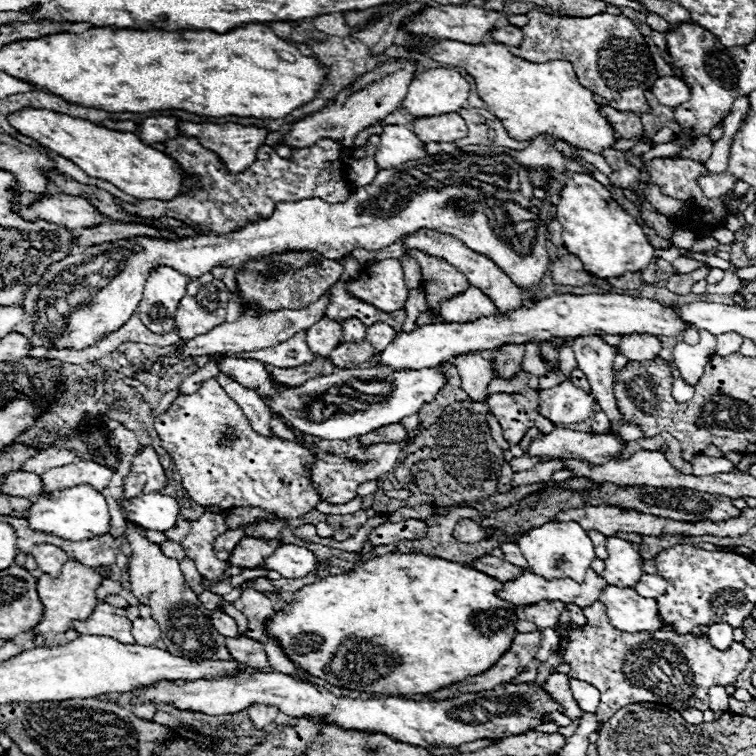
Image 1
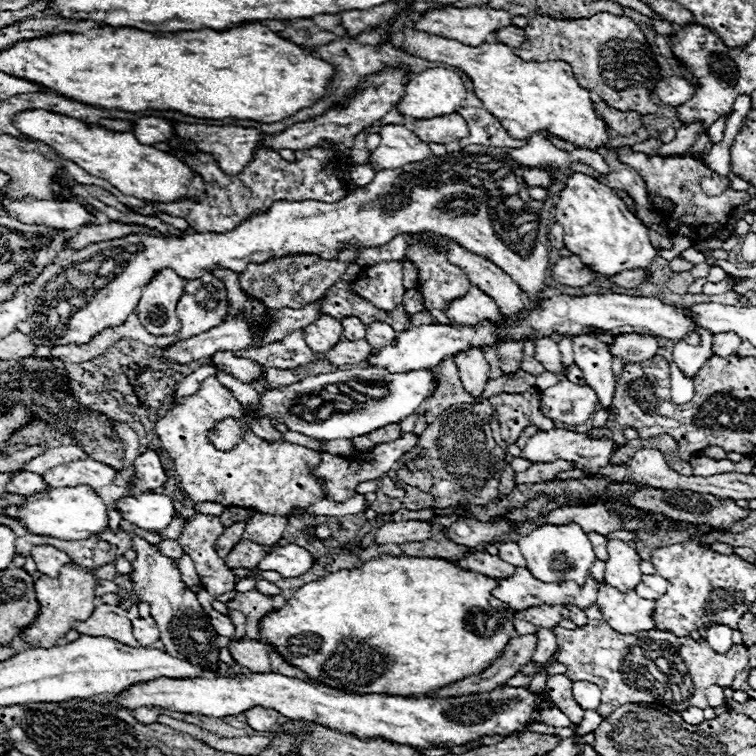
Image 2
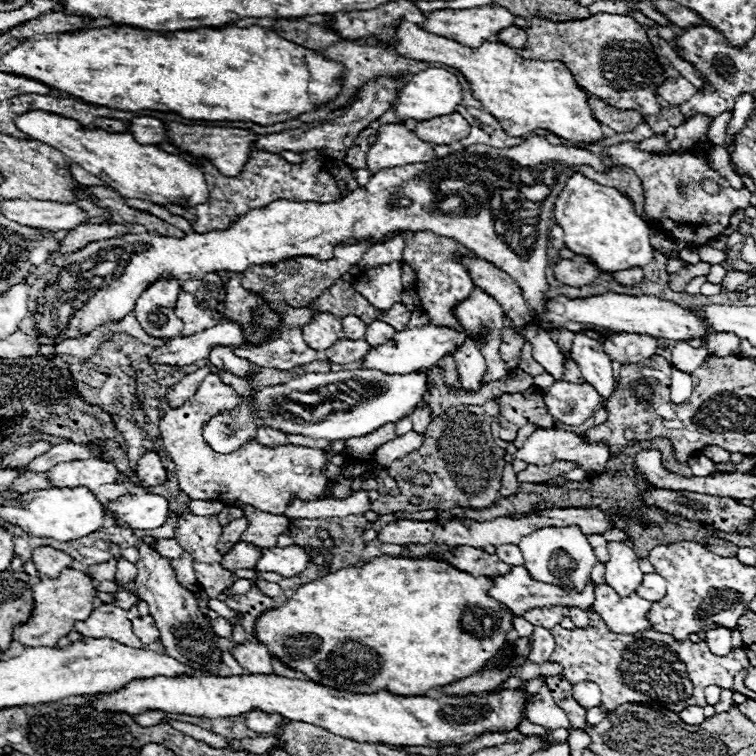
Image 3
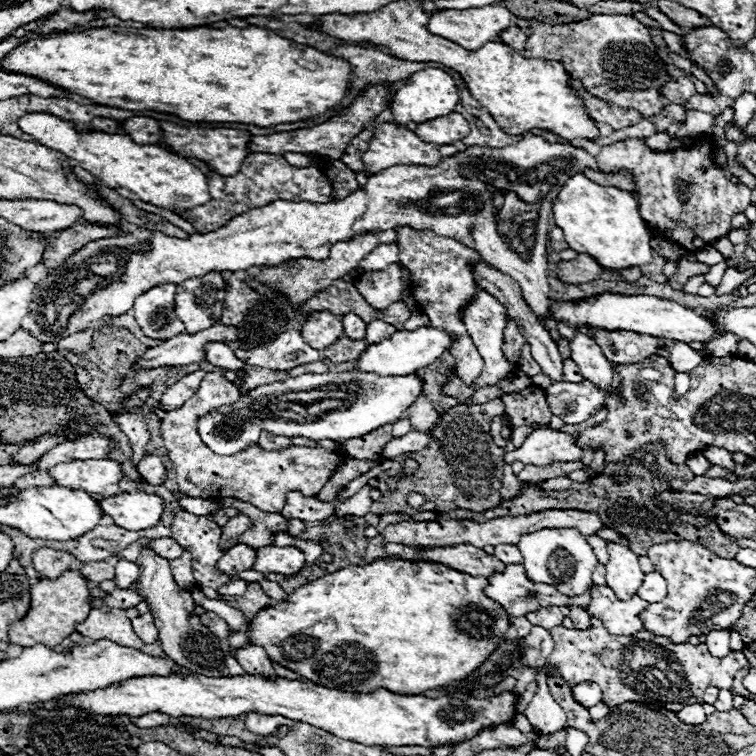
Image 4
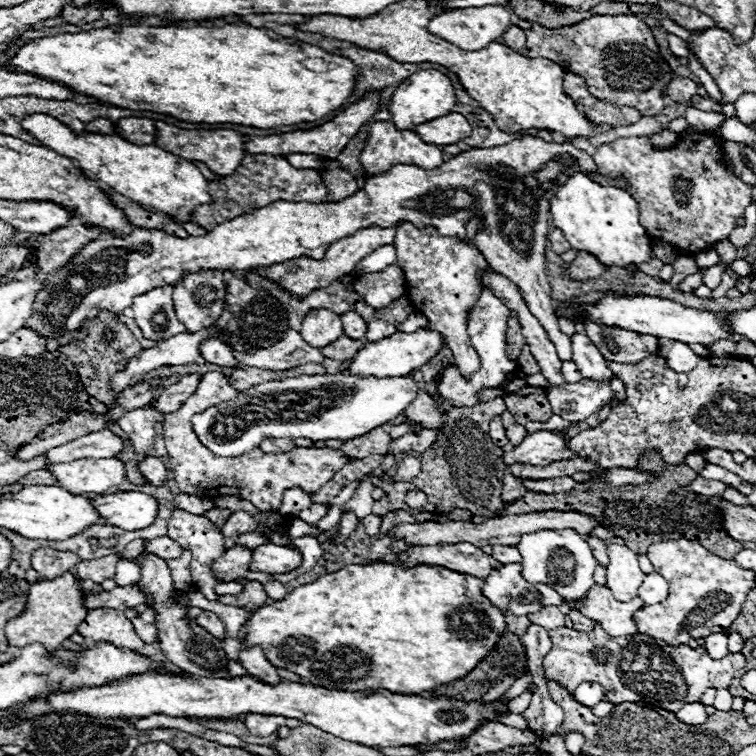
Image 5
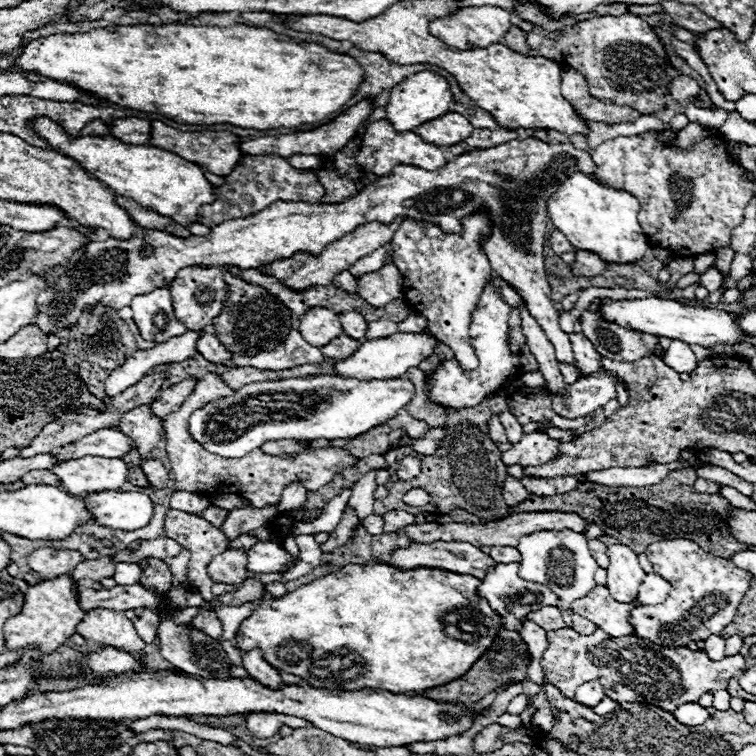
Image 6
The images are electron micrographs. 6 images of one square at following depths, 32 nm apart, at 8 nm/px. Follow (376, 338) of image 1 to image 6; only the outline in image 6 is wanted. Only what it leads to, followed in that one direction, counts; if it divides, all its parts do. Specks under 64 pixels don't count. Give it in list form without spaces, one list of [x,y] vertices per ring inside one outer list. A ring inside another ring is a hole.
[[[376,320],[376,322],[370,322],[370,324],[368,324],[366,338],[368,338],[368,340],[386,338],[386,336],[390,336],[390,334],[394,334],[394,332],[398,332],[396,322],[392,322],[392,320]]]

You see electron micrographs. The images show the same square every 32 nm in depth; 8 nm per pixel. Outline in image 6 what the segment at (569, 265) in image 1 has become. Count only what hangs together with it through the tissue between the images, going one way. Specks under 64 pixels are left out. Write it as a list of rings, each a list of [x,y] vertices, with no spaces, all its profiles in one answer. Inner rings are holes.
[[[586,250],[576,252],[576,262],[572,264],[572,272],[578,276],[596,276],[608,268],[608,262],[602,262],[598,254],[590,254]]]

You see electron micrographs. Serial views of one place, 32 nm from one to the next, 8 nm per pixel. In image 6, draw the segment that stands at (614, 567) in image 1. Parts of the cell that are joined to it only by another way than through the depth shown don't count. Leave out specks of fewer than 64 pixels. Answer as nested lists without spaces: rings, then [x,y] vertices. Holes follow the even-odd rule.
[[[624,544],[608,546],[608,590],[618,602],[632,602],[638,596],[638,588],[644,580],[644,572],[638,564],[638,556]]]

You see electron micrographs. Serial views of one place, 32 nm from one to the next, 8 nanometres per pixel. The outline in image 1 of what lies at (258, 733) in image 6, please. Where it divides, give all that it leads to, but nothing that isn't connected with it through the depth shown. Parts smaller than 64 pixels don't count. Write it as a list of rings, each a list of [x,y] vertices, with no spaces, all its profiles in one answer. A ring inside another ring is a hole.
[[[256,704],[256,706],[248,708],[248,716],[250,716],[250,722],[254,724],[256,730],[264,730],[268,724],[274,722],[276,708],[264,706],[264,704]]]

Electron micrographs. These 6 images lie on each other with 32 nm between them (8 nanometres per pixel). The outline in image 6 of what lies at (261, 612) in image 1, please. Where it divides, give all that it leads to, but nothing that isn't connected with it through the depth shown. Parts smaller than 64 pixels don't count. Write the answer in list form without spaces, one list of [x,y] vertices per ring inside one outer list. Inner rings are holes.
[[[246,578],[234,592],[226,592],[222,596],[218,596],[218,600],[222,604],[232,604],[232,606],[240,606],[244,602],[250,602],[250,600],[256,600],[256,598],[262,598],[262,582],[258,578]]]

